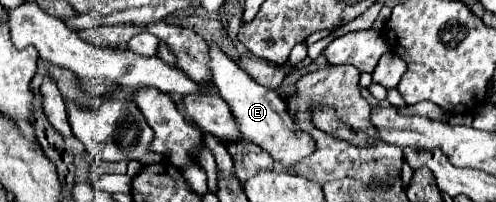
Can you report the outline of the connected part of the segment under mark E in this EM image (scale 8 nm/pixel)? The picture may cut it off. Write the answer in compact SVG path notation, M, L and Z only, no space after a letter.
M218 43L206 45L214 85L218 89L218 95L228 103L236 119L236 127L238 131L242 131L242 137L268 151L284 169L296 165L302 157L310 155L314 151L314 139L294 125L294 121L286 113L286 103L280 99L280 95L270 91L268 87L258 85L246 71L242 71L242 67L238 67L238 63L232 57L228 57L222 51Z

